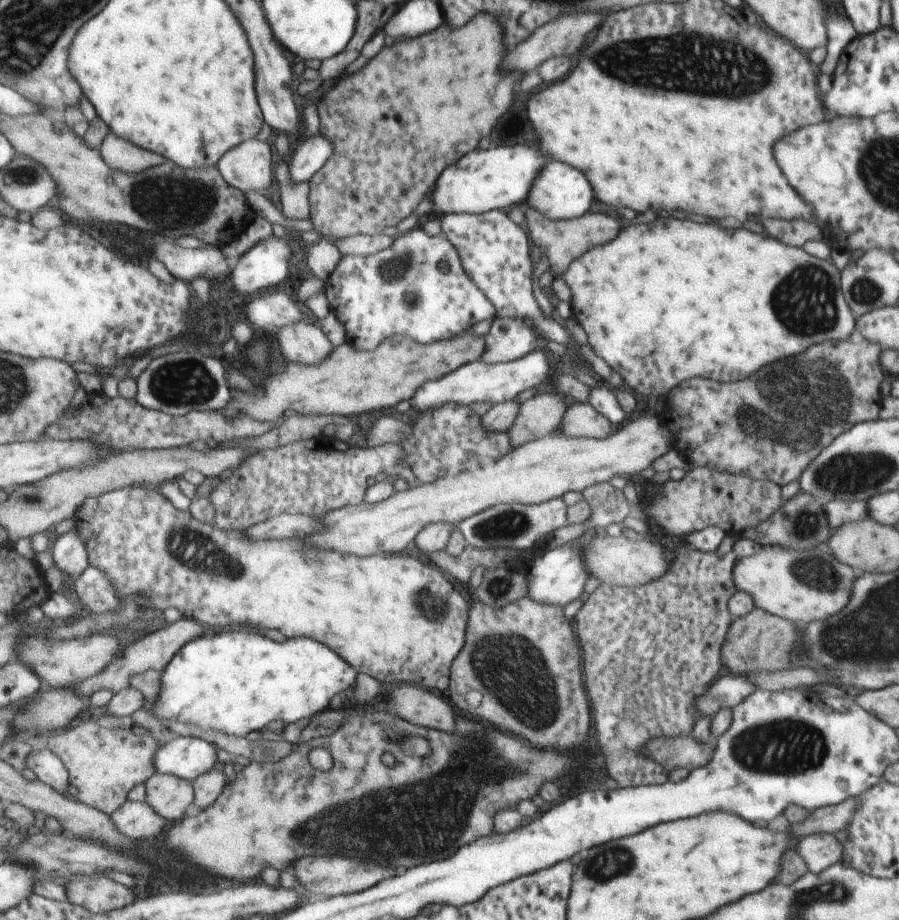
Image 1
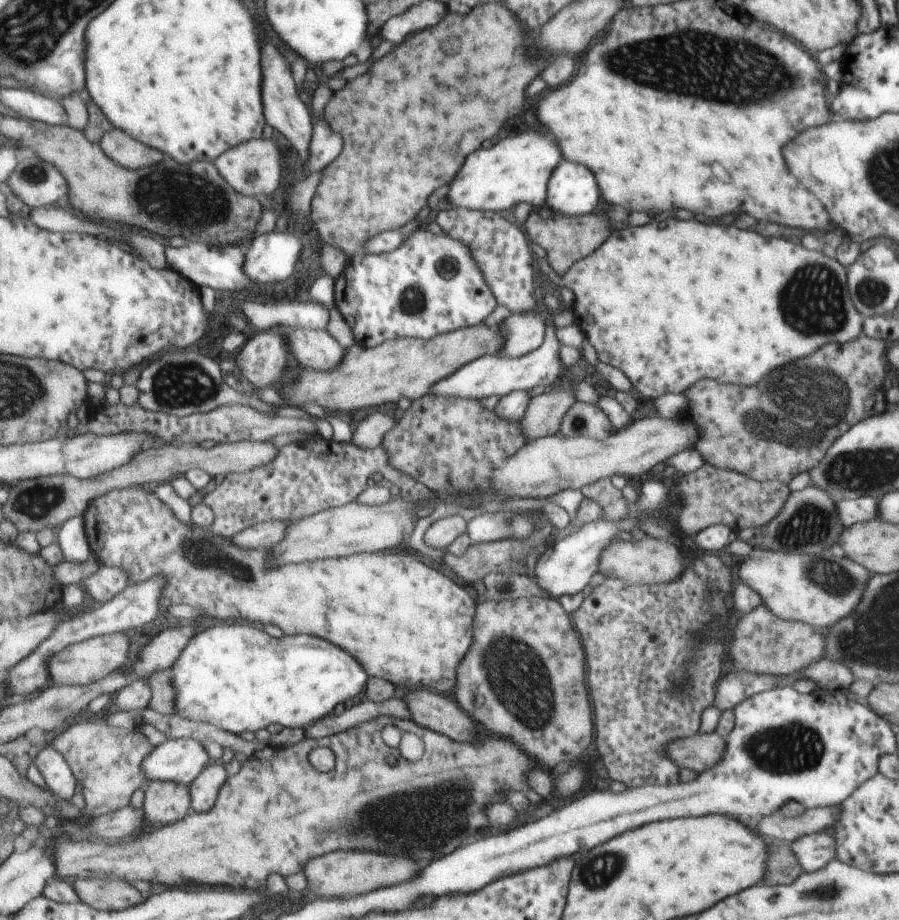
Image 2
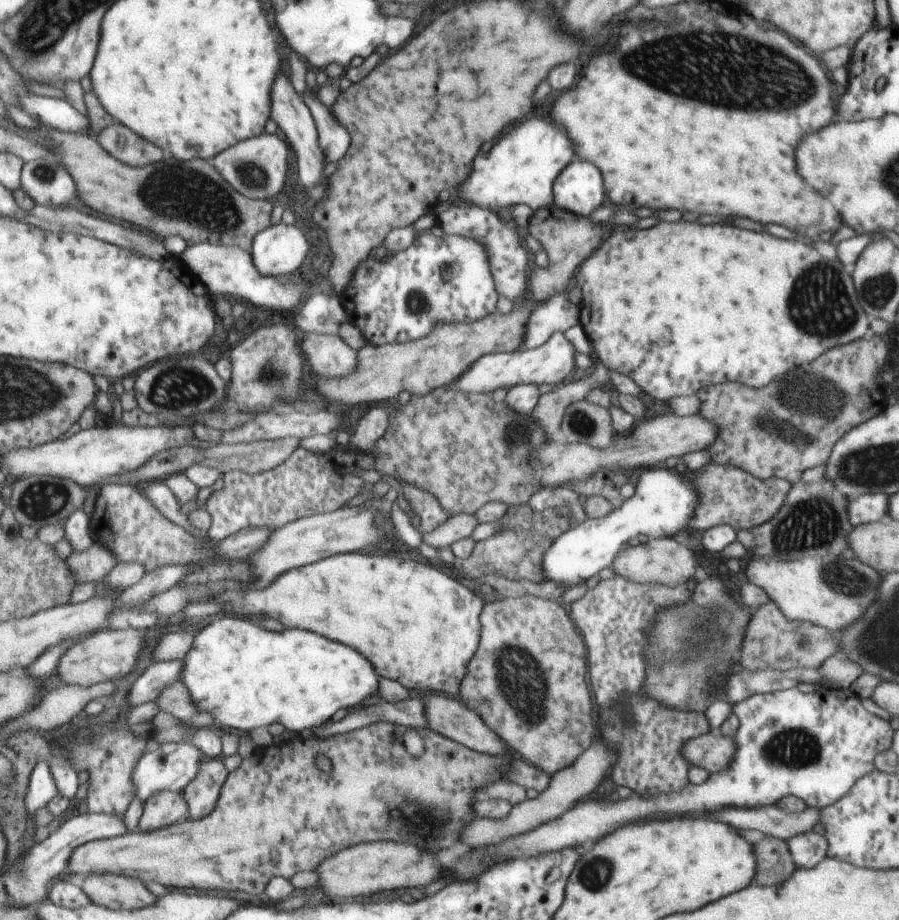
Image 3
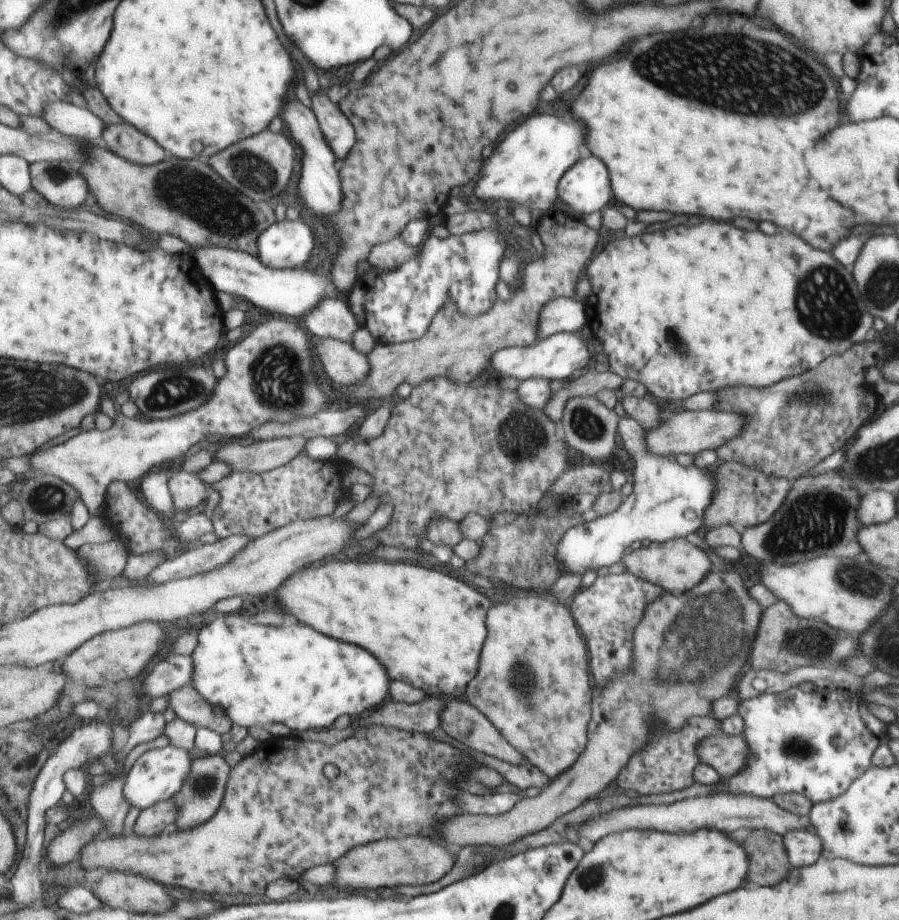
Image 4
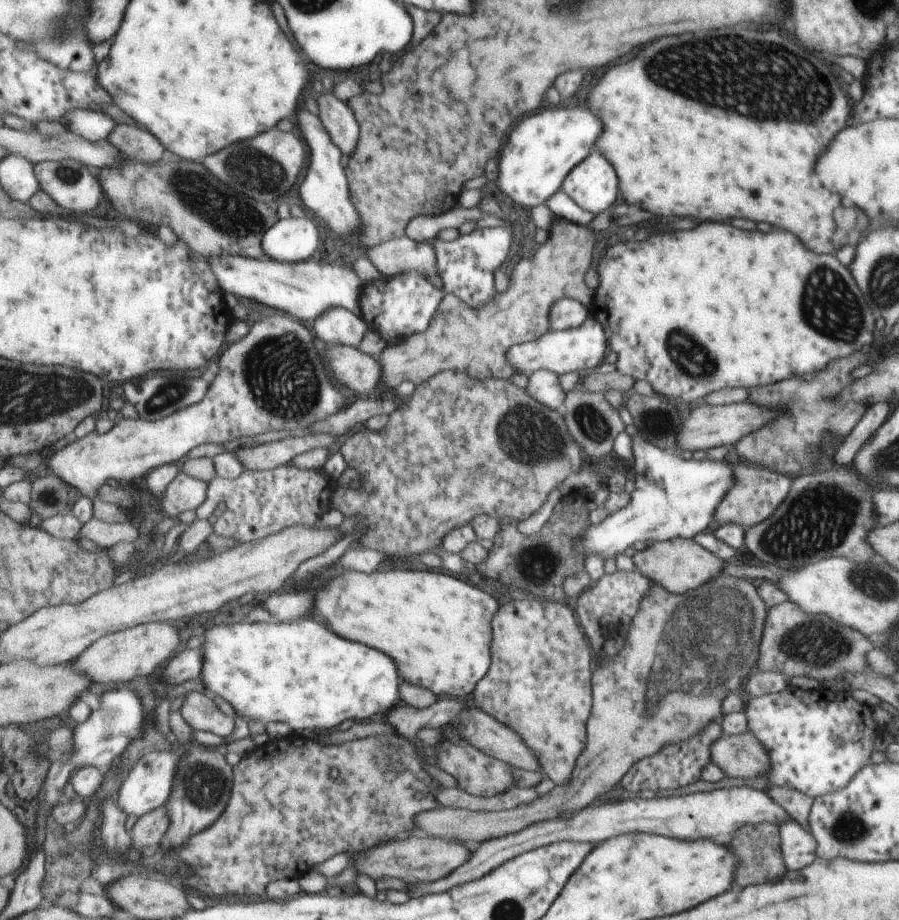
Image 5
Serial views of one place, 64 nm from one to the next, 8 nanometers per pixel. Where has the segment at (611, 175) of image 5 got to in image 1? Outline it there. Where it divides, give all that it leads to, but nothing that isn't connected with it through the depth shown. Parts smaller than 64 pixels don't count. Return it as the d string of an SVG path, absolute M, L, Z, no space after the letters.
M552 160L552 162L544 164L540 176L532 182L525 202L550 220L568 220L578 218L590 210L590 204L594 202L594 190L580 169Z

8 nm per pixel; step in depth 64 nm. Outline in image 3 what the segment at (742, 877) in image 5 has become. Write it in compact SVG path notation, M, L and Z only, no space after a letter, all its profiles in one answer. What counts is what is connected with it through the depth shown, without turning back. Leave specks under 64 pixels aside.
M766 835L764 840L754 844L754 848L759 858L756 884L776 886L796 872L798 866L790 854L787 841Z

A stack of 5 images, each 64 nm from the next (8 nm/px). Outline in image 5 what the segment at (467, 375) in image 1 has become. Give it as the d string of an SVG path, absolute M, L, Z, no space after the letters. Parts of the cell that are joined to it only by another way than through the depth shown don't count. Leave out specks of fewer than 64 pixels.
M592 310L582 326L556 332L546 331L539 336L538 340L511 347L506 358L516 370L516 374L531 375L536 371L546 370L561 376L568 372L578 372L578 370L598 369L608 352L607 335L603 329L602 319L597 318Z

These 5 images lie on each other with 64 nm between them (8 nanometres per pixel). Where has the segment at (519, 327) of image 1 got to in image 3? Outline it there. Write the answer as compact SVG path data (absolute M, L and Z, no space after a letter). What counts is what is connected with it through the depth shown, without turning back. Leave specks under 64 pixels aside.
M554 294L530 312L524 342L516 348L516 351L538 348L552 334L564 333L576 324L579 324L579 306L569 302L566 294Z

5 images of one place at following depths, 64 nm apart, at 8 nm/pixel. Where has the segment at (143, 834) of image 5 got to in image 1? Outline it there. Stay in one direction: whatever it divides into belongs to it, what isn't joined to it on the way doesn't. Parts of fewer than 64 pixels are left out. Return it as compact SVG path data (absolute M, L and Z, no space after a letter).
M157 773L147 783L146 801L164 819L180 822L195 804L195 784L178 776Z

